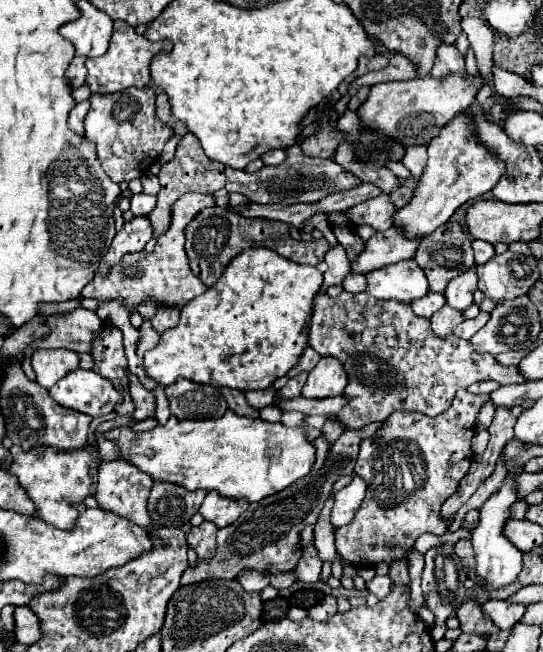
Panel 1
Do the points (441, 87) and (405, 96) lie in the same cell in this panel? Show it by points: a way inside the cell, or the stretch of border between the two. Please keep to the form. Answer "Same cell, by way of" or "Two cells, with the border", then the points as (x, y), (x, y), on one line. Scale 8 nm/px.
Same cell, by way of (422, 93)

